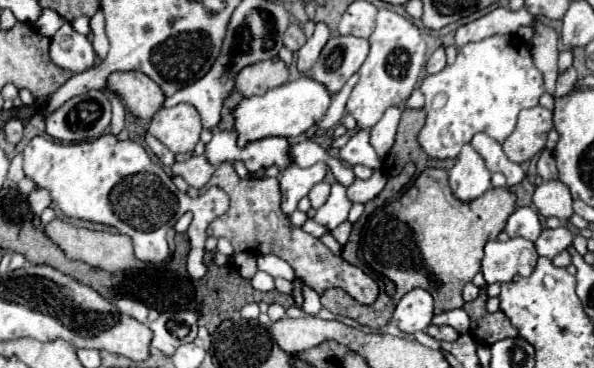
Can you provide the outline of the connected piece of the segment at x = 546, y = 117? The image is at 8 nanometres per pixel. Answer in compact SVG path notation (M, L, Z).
M542 105L524 109L518 117L514 133L504 141L504 153L510 161L522 163L540 153L546 145L546 135L554 127L554 113Z

